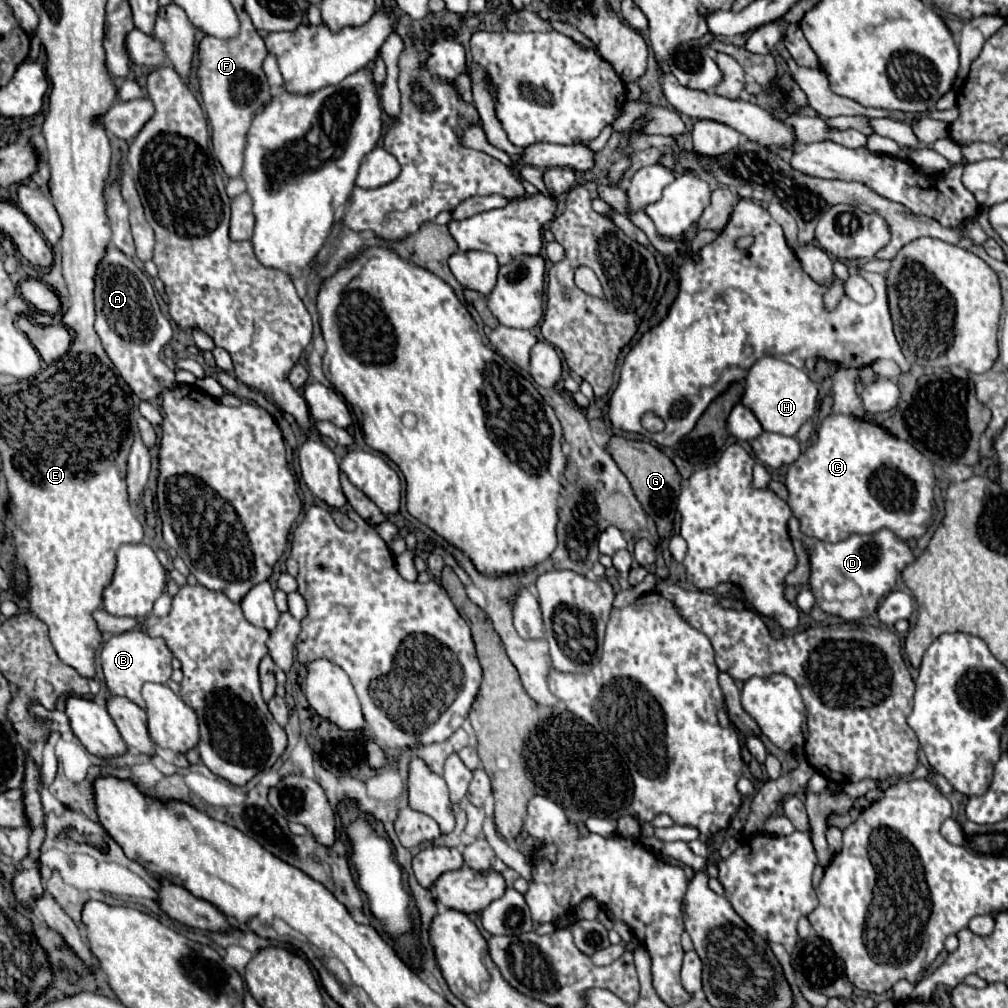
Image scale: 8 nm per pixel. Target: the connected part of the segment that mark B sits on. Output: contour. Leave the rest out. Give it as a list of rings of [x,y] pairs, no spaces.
[[[131,630],[131,632],[123,632],[123,634],[109,638],[101,652],[103,676],[105,676],[109,694],[123,696],[123,698],[135,702],[137,706],[145,708],[145,702],[141,698],[141,686],[145,682],[153,682],[169,686],[181,698],[177,690],[179,685],[171,679],[171,660],[173,660],[173,654],[165,646],[165,642],[161,638],[147,636],[143,630]]]

